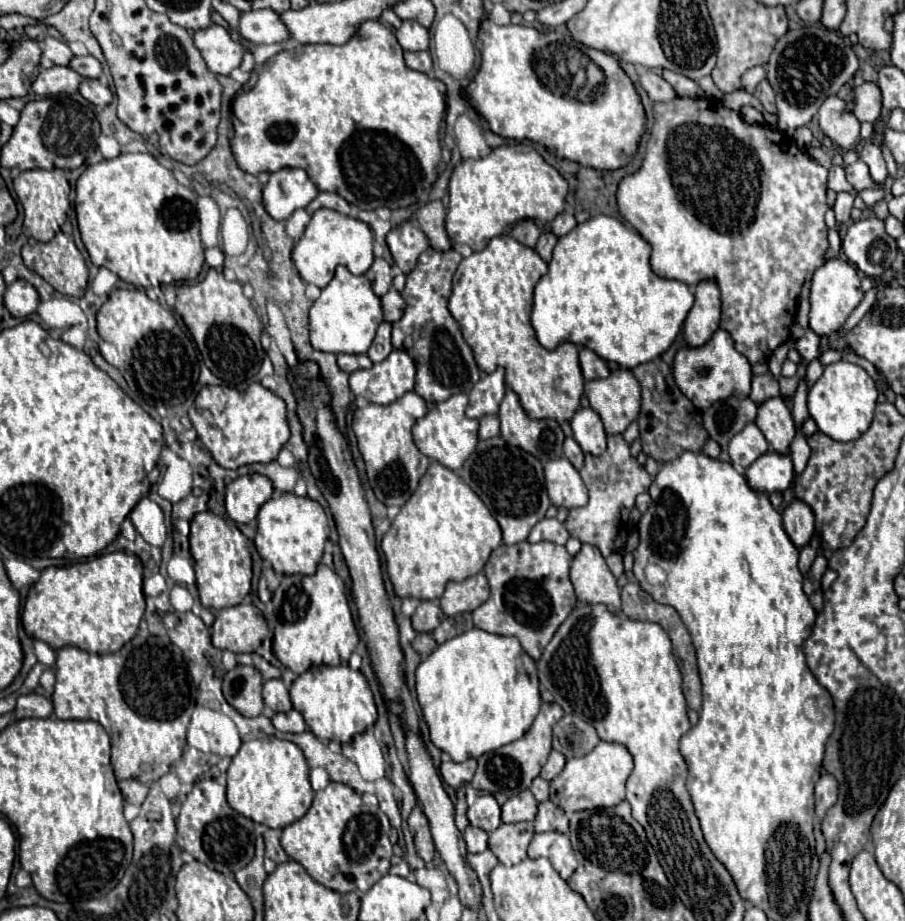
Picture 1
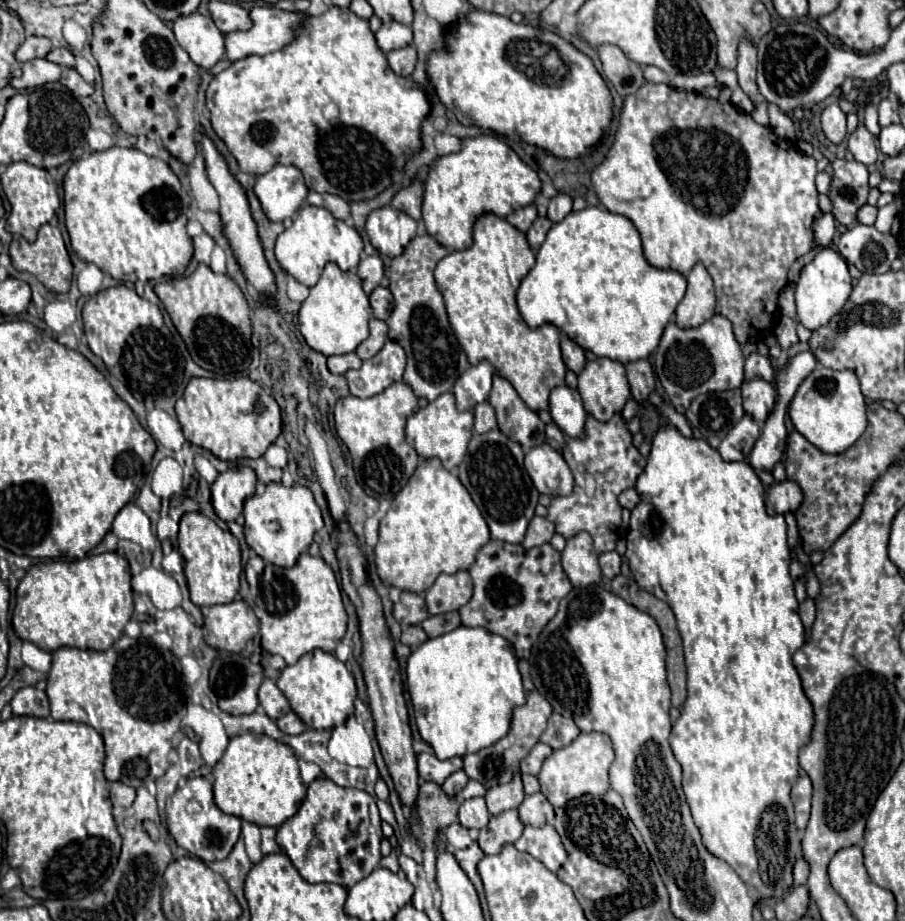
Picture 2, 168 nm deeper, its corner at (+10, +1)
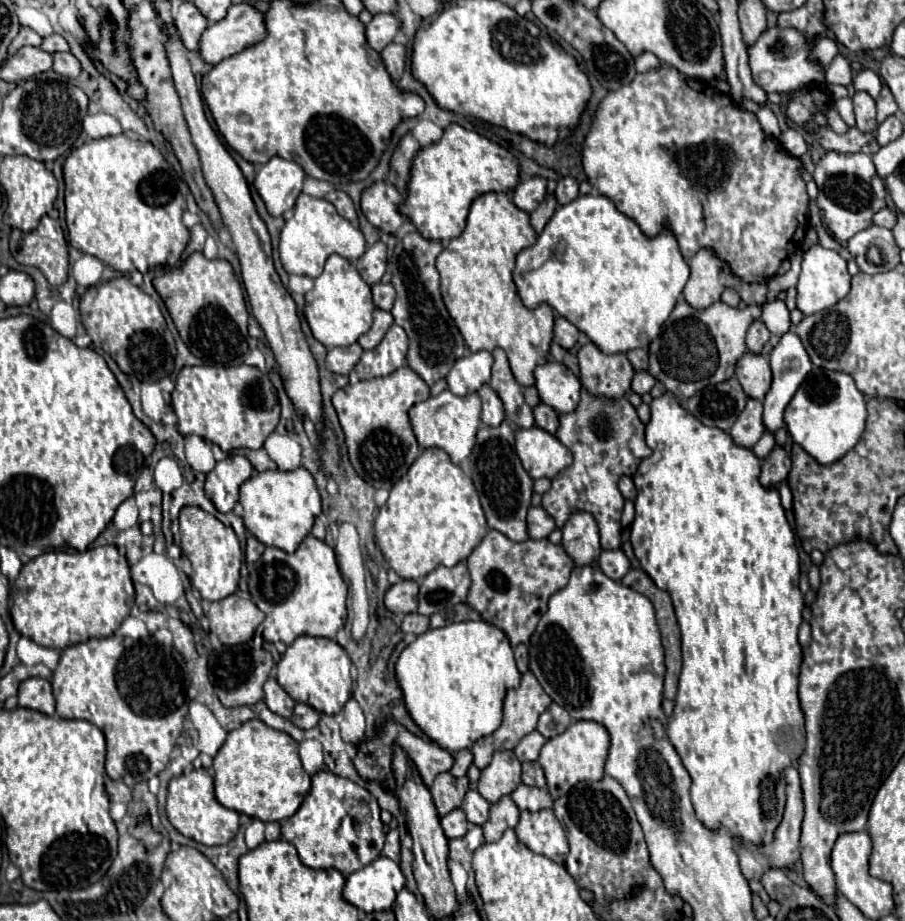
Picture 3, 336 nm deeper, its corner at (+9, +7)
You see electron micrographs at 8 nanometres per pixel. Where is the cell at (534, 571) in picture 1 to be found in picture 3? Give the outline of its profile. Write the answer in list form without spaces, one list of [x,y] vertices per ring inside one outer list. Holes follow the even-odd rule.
[[[489,530],[467,558],[467,568],[473,580],[467,606],[477,610],[485,622],[501,628],[509,636],[511,646],[529,644],[539,618],[547,612],[549,596],[565,588],[573,566],[575,564],[565,550],[553,546],[549,540],[513,542],[505,534]]]

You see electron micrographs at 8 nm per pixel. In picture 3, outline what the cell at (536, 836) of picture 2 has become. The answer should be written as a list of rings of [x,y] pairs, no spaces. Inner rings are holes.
[[[551,810],[521,812],[521,820],[515,826],[515,834],[521,844],[529,850],[563,864],[569,854],[569,844],[565,830]]]

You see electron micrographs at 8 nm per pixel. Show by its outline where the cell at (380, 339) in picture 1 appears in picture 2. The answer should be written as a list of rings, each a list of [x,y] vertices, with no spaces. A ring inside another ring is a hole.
[[[372,318],[370,320],[370,336],[356,348],[356,354],[360,360],[370,360],[388,340],[388,326],[386,322]]]

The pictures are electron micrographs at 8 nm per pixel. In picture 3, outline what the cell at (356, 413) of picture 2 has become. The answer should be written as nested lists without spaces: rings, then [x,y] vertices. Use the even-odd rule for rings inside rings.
[[[401,366],[389,376],[361,380],[333,394],[333,406],[345,432],[351,464],[373,488],[393,488],[393,484],[405,476],[409,464],[419,456],[419,444],[407,416],[409,408],[417,402],[419,390],[421,378],[409,366]]]

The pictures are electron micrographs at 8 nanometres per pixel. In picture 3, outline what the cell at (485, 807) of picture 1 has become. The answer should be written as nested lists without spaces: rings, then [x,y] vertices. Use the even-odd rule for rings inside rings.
[[[471,788],[465,794],[465,800],[461,804],[461,810],[467,814],[467,820],[471,824],[483,824],[489,818],[489,806],[491,804],[475,788]]]

